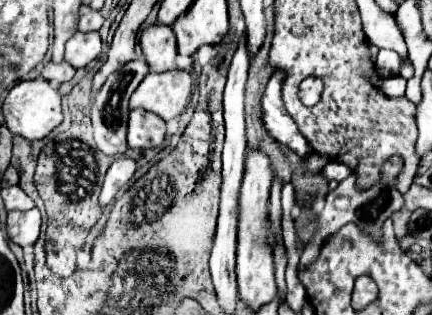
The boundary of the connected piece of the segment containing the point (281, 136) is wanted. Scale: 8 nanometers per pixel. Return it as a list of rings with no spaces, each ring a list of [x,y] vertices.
[[[273,74],[267,88],[265,88],[265,94],[261,100],[263,124],[265,124],[265,130],[269,132],[269,136],[273,136],[279,144],[287,146],[289,150],[293,150],[301,158],[305,158],[311,150],[309,150],[307,140],[297,130],[297,124],[293,122],[293,118],[287,114],[287,110],[283,106],[281,78],[283,78],[281,74]]]

